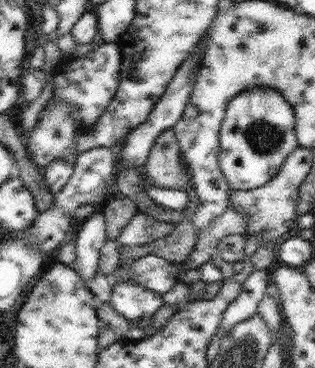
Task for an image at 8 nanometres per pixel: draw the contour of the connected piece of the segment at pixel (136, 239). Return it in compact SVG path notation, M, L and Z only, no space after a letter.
M138 212L120 230L117 241L127 246L147 244L167 236L173 227L171 223L157 221L149 214Z

